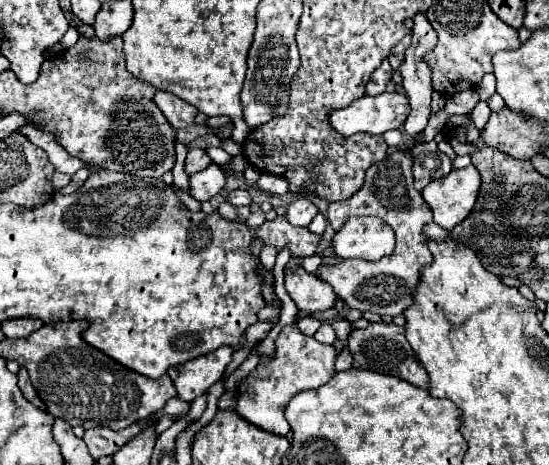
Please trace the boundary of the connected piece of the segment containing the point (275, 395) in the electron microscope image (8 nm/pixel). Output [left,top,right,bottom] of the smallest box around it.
[237,325,337,435]

